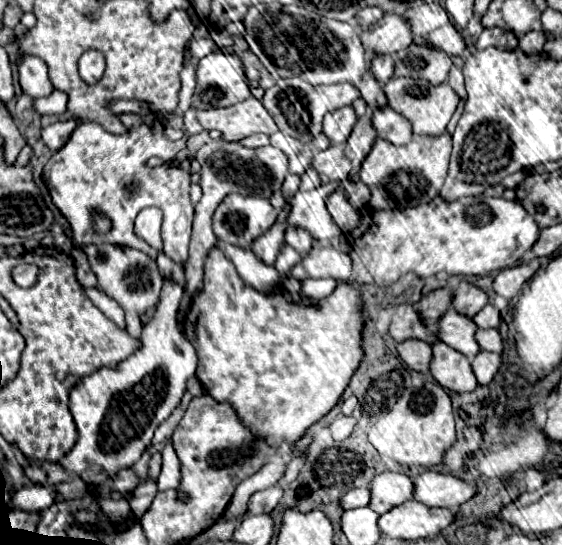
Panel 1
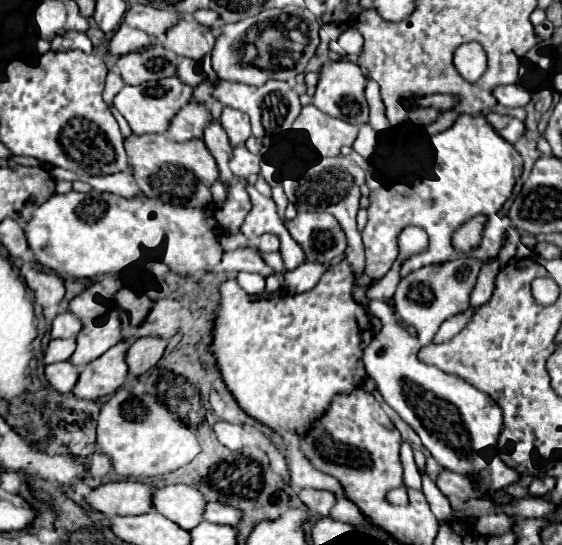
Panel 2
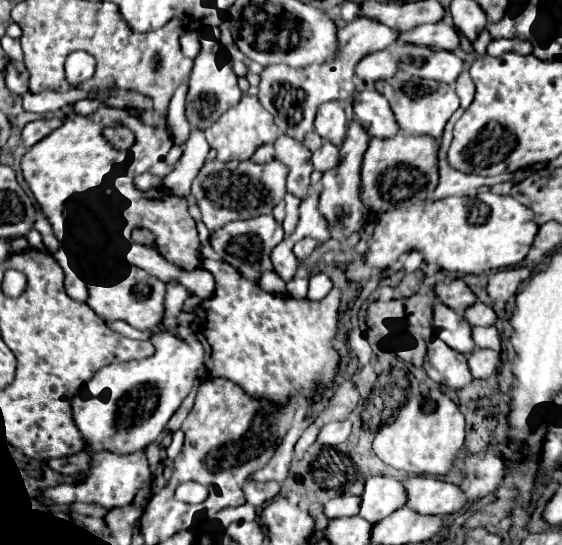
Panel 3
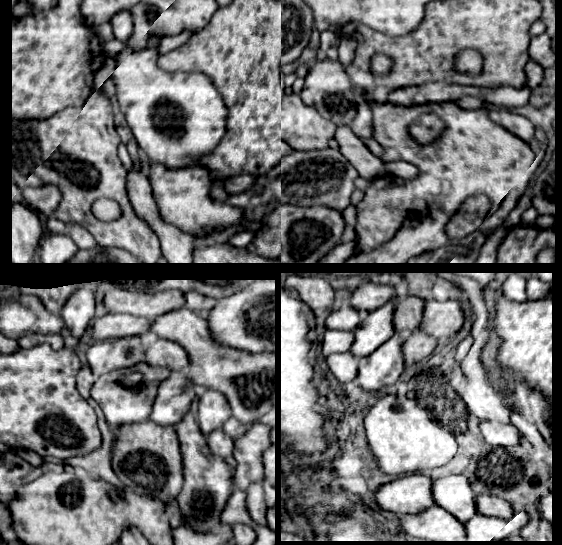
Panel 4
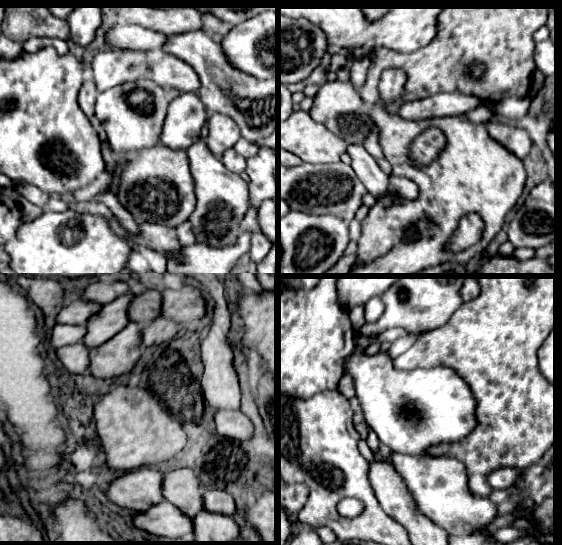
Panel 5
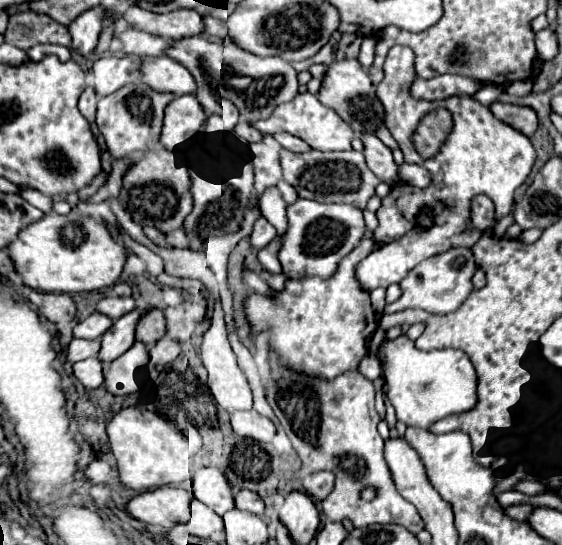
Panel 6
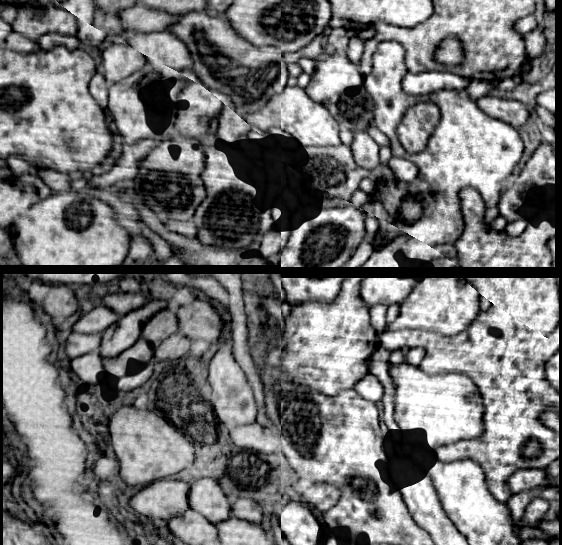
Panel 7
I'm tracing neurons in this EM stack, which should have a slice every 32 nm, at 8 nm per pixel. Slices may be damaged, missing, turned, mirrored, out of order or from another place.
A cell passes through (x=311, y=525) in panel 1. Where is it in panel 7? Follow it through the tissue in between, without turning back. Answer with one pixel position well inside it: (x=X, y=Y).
(x=300, y=526)

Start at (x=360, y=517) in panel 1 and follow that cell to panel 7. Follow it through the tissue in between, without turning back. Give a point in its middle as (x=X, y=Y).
(x=237, y=537)

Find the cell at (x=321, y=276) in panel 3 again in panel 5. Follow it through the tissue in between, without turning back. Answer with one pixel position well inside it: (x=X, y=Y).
(x=246, y=275)

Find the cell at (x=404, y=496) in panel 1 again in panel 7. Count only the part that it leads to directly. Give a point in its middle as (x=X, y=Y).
(x=207, y=499)

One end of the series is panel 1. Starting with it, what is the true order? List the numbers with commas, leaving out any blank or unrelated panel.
1, 2, 3, 4, 5, 6, 7

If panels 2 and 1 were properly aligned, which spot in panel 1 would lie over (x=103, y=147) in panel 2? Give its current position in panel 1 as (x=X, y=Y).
(x=471, y=151)

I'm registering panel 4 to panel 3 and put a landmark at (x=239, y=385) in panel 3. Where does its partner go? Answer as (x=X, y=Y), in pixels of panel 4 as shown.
(x=53, y=115)

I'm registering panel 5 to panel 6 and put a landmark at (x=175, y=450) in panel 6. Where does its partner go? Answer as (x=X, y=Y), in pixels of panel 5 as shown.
(x=159, y=429)

